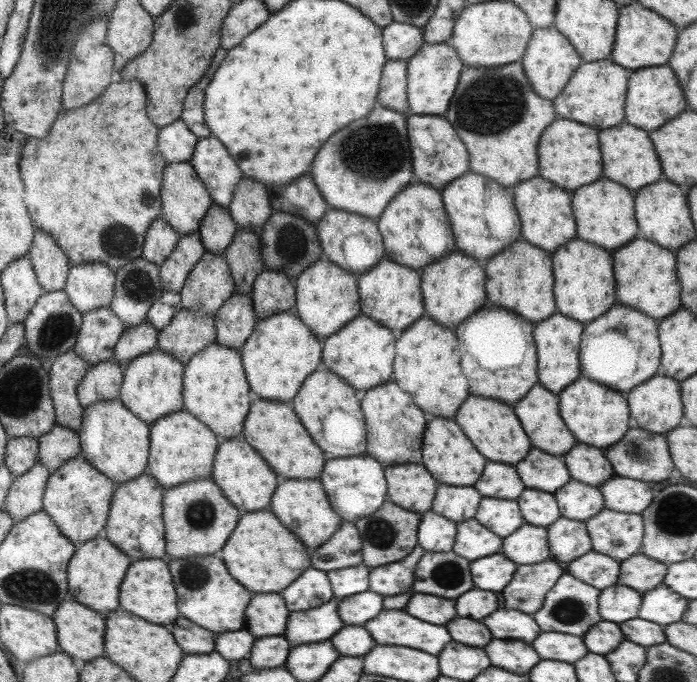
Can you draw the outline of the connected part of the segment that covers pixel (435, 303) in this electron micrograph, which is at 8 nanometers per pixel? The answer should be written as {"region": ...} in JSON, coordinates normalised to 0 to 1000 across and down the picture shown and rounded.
{"region":[[[653,367],[626,386],[615,386],[601,396],[605,463],[621,468],[628,477],[653,481],[670,463],[690,452],[697,440],[694,427],[696,400],[693,386]]]}

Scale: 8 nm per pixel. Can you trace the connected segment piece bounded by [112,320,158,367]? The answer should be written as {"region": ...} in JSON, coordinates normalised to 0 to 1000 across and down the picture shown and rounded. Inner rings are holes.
{"region":[[[209,469],[197,478],[178,481],[164,507],[162,526],[176,538],[182,537],[191,525],[224,510],[225,490],[225,482]]]}

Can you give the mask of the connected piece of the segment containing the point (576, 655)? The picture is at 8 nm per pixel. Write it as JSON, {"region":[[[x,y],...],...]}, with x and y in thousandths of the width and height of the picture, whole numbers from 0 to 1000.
{"region":[[[775,925],[762,947],[776,968],[802,968],[822,974],[844,957],[838,943],[834,944],[831,938],[834,934],[816,933],[805,927]]]}

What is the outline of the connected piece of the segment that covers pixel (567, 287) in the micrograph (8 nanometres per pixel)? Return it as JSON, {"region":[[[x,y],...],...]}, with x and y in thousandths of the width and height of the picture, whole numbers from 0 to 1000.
{"region":[[[822,349],[811,358],[799,362],[791,372],[793,381],[793,440],[796,441],[796,455],[805,462],[811,462],[831,474],[844,474],[862,463],[874,455],[879,446],[884,446],[882,419],[879,413],[879,399],[877,390],[877,370],[836,355],[834,350]]]}

